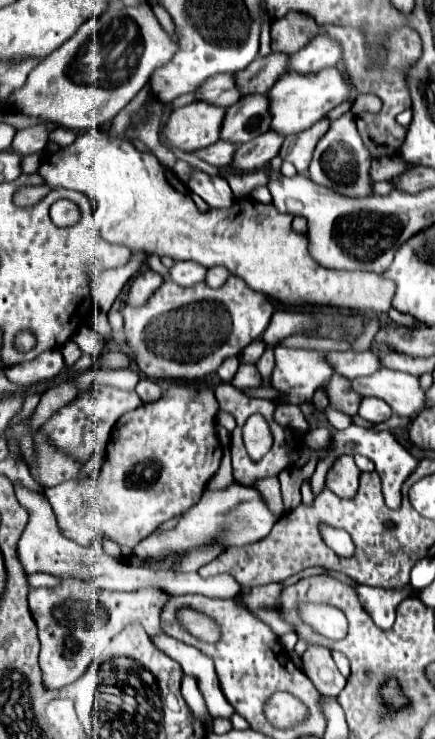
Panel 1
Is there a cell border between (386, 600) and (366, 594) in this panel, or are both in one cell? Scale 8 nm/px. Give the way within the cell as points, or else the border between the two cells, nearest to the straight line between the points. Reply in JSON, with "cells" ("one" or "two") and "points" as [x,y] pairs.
{"cells":"one","points":[[382,604]]}

